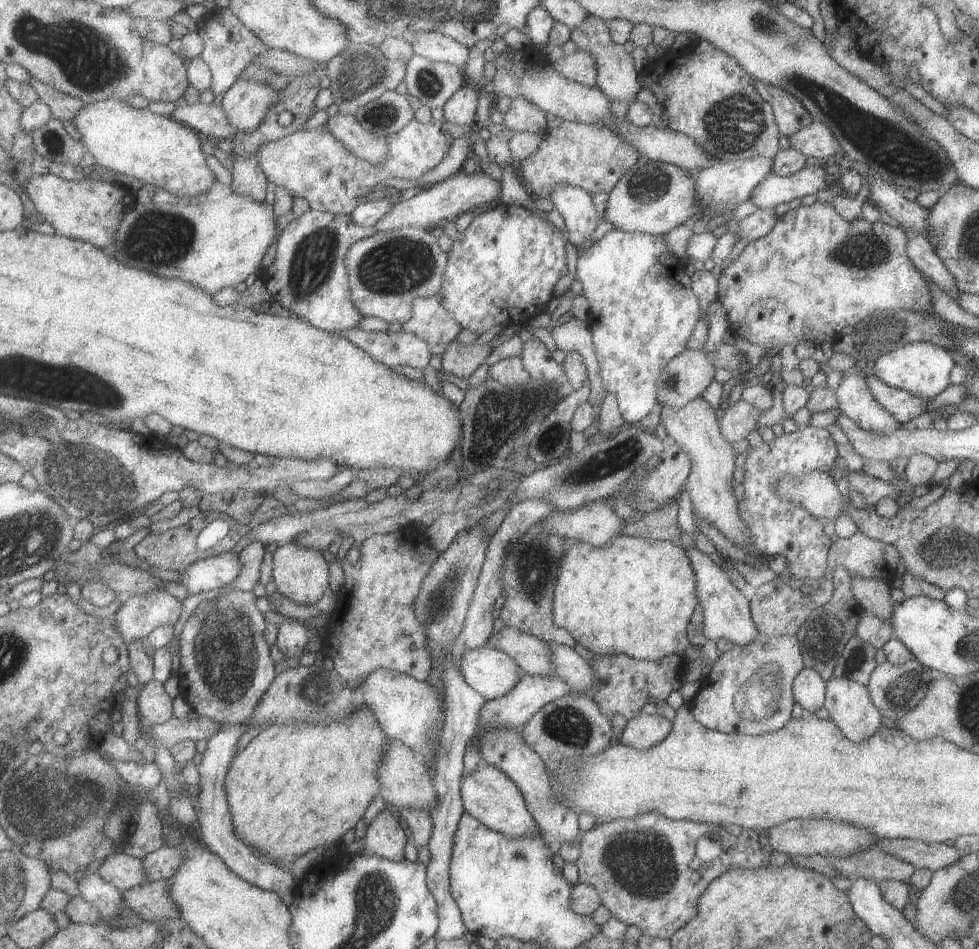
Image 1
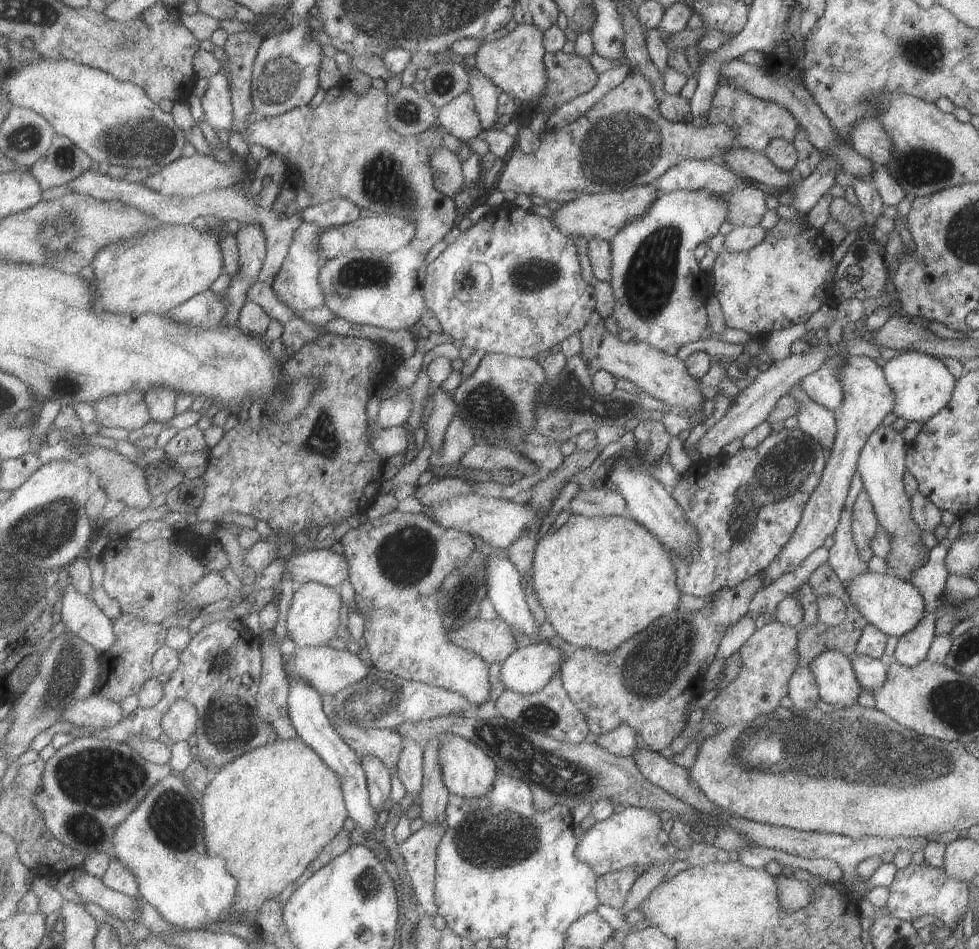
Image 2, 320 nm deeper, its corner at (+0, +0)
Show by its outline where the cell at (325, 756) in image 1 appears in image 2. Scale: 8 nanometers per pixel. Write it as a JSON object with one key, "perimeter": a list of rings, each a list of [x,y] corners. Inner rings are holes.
{"perimeter":[[[301,738],[278,739],[275,743],[258,747],[212,776],[210,784],[200,795],[204,805],[206,848],[210,856],[225,858],[226,869],[237,878],[236,922],[246,921],[255,926],[263,906],[299,879],[323,847],[342,830],[348,815],[341,778]]]}

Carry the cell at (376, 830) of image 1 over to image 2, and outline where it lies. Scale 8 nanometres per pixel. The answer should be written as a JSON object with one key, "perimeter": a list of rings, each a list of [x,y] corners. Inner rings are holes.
{"perimeter":[[[371,754],[360,758],[360,766],[366,779],[369,803],[375,812],[379,812],[389,797],[390,772],[381,760]]]}

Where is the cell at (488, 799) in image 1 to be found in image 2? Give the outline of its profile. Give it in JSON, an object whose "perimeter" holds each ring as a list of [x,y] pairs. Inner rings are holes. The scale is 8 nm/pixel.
{"perimeter":[[[442,733],[438,736],[437,757],[442,782],[448,793],[478,800],[491,790],[497,768],[491,758],[469,740],[450,733]]]}

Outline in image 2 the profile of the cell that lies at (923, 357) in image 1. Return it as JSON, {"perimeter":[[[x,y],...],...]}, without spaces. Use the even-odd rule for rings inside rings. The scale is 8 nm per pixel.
{"perimeter":[[[899,351],[886,355],[883,374],[889,388],[895,394],[891,412],[907,423],[924,422],[934,416],[951,397],[955,380],[937,357],[919,351]]]}

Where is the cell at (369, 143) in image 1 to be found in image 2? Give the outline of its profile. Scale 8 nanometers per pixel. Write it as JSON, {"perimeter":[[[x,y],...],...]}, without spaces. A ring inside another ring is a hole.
{"perimeter":[[[445,144],[429,154],[432,184],[442,196],[453,199],[464,183],[460,160]]]}

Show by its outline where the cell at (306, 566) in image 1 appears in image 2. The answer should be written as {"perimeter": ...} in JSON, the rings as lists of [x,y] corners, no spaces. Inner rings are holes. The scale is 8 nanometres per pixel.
{"perimeter":[[[314,581],[299,586],[299,590],[293,596],[287,618],[290,638],[299,647],[329,646],[327,642],[331,638],[337,638],[335,634],[337,634],[337,626],[340,623],[339,610],[341,610],[339,594],[333,592],[331,587]]]}

